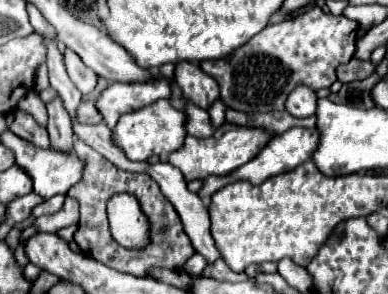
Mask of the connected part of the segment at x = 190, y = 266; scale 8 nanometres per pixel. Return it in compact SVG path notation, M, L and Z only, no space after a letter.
M197 253L193 255L193 257L189 257L187 261L185 261L185 265L183 265L183 271L187 271L189 275L193 275L193 277L199 277L201 273L203 273L203 269L207 267L207 263L203 261L203 257L199 257Z

